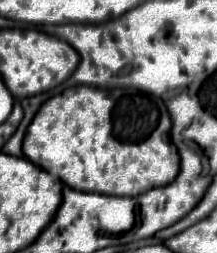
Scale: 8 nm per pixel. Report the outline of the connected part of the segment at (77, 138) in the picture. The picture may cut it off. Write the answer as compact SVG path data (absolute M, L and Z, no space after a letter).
M73 86L45 100L35 114L23 138L23 154L55 174L67 186L81 192L97 192L111 196L139 196L151 188L171 184L179 172L179 154L169 136L171 118L163 100L139 90L103 90L91 86Z

